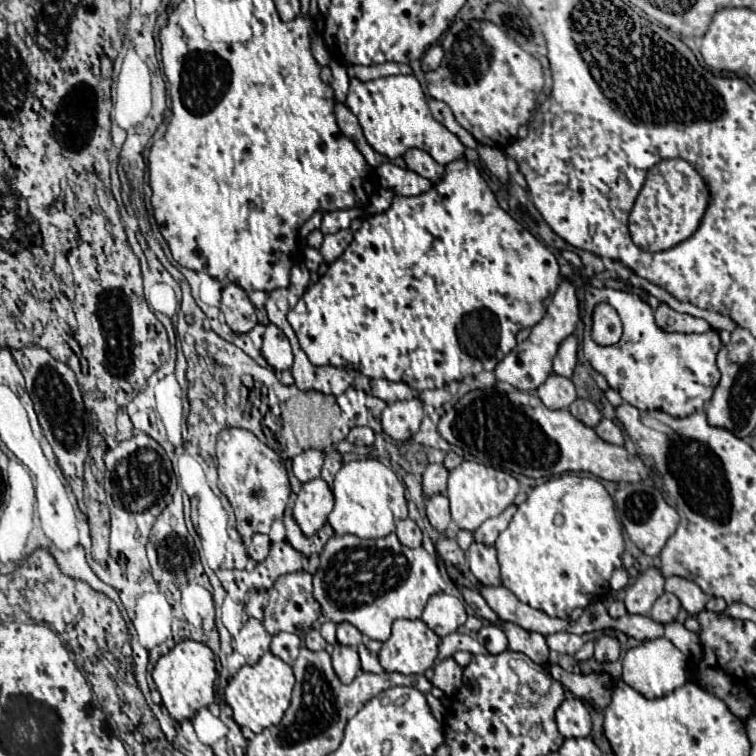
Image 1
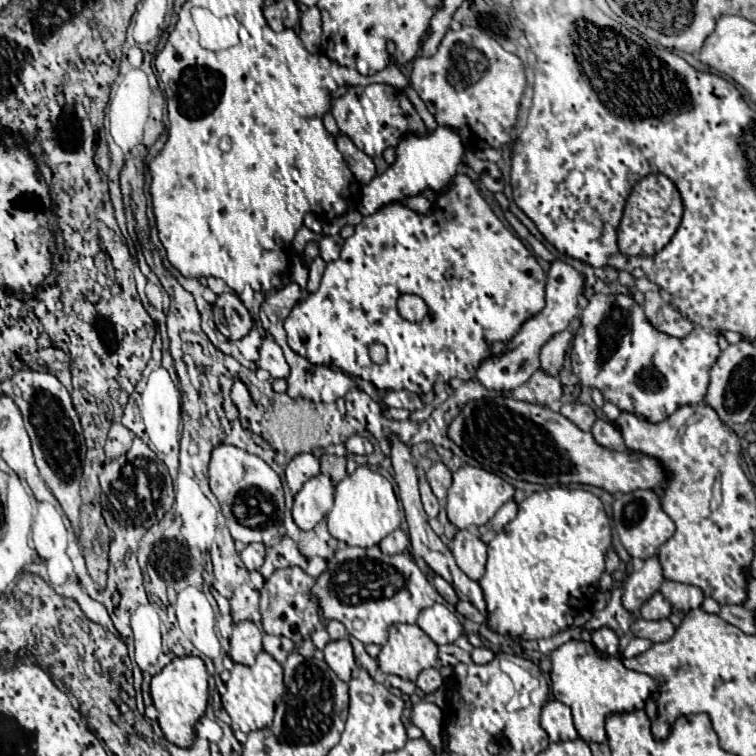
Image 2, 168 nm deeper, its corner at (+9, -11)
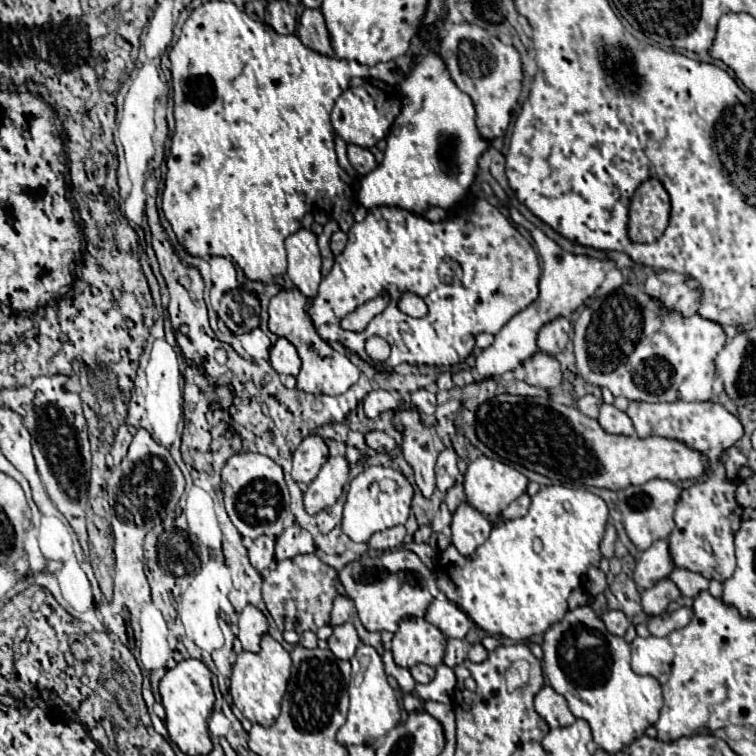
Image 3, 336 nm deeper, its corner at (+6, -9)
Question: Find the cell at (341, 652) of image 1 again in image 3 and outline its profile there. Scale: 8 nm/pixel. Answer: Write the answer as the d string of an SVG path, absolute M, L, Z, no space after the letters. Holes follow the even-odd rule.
M345 622L345 624L333 628L333 636L327 640L327 644L329 644L329 650L339 660L351 660L357 646L361 646L361 640L359 640L353 624Z

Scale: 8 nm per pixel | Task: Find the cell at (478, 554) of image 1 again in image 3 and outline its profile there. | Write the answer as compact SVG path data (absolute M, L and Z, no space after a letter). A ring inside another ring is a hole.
M461 504L457 512L453 514L453 546L463 554L463 556L473 556L475 550L489 538L491 524L483 514L477 514L473 506Z

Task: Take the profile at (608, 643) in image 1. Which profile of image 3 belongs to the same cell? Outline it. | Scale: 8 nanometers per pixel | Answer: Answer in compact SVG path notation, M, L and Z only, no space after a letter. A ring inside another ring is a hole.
M607 610L607 612L603 614L603 622L605 622L607 630L609 630L611 634L615 634L615 636L625 636L625 630L627 630L627 626L629 626L629 620L625 618L625 614L621 614L621 612L617 612L617 610Z

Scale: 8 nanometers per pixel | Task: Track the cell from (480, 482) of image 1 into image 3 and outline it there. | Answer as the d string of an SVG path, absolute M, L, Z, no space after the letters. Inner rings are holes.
M479 456L475 462L471 462L467 472L463 474L463 490L465 490L467 502L487 518L495 518L501 510L505 510L505 506L517 500L525 492L527 482L529 480L521 472L485 456Z

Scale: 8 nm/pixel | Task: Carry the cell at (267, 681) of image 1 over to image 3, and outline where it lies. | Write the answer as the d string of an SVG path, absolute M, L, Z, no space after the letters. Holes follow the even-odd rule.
M269 634L261 640L259 654L241 652L237 656L237 662L235 662L233 674L231 674L229 694L233 698L233 704L241 710L243 718L247 718L253 724L261 724L261 726L271 726L277 720L279 710L281 710L281 698L287 690L289 668L291 668L289 652L277 640L273 640Z

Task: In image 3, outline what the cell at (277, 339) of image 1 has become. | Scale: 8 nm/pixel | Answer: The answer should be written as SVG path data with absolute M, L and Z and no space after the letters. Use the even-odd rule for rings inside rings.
M277 338L277 342L271 346L269 362L277 374L297 376L299 368L301 368L301 360L299 360L295 348L285 338Z

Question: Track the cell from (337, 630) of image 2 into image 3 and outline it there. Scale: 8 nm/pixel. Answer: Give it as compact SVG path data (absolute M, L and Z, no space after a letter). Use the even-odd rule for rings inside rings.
M337 596L333 602L333 610L331 610L331 620L329 626L341 626L345 622L349 622L353 618L355 610L353 610L353 602L349 602L349 598L345 596Z

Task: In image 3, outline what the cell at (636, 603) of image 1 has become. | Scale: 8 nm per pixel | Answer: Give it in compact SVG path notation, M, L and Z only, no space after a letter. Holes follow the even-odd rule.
M657 540L649 550L643 552L641 562L633 572L633 580L639 590L647 590L655 586L659 580L665 580L673 570L673 562L669 556L667 540Z

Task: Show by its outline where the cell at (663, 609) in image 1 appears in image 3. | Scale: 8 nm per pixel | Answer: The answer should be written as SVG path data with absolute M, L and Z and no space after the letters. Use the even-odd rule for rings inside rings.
M661 580L653 588L641 592L641 606L647 616L661 616L679 596L681 592L677 590L677 586L673 586L673 582Z

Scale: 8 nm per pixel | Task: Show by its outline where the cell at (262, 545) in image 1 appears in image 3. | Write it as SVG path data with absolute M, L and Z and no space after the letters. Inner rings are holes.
M259 536L249 548L249 560L255 570L265 570L273 562L273 540L267 536Z

